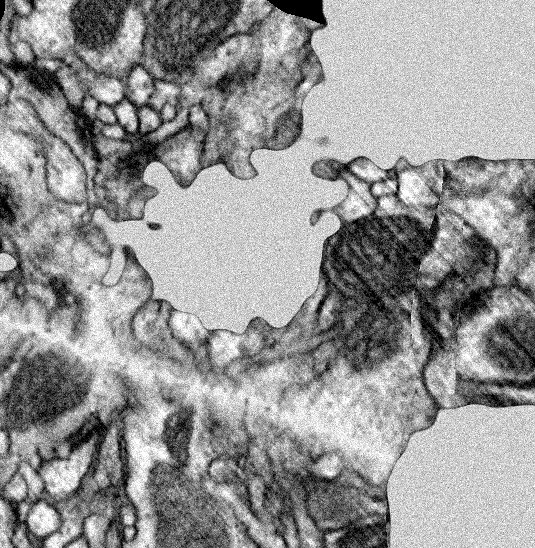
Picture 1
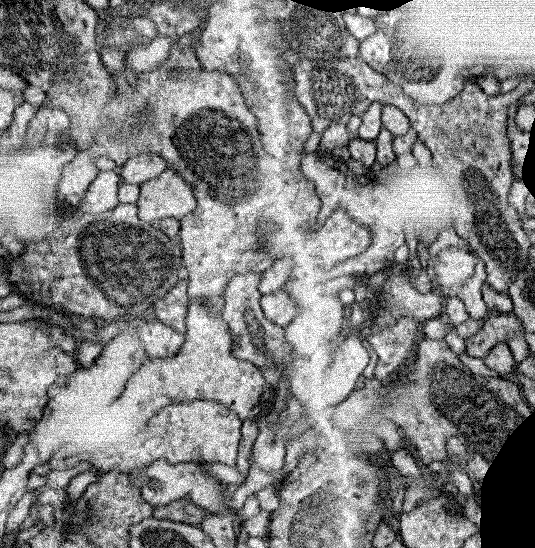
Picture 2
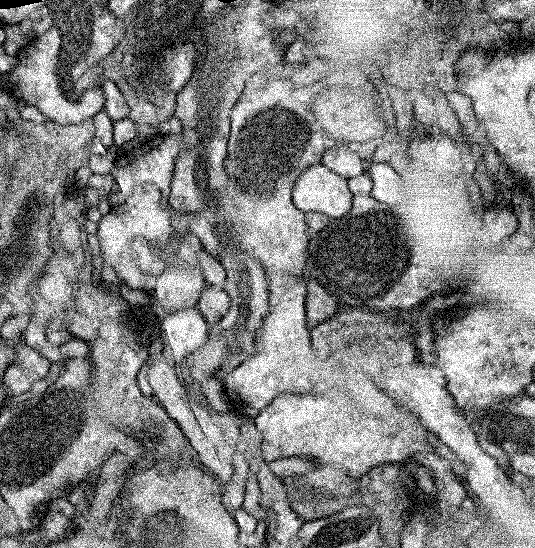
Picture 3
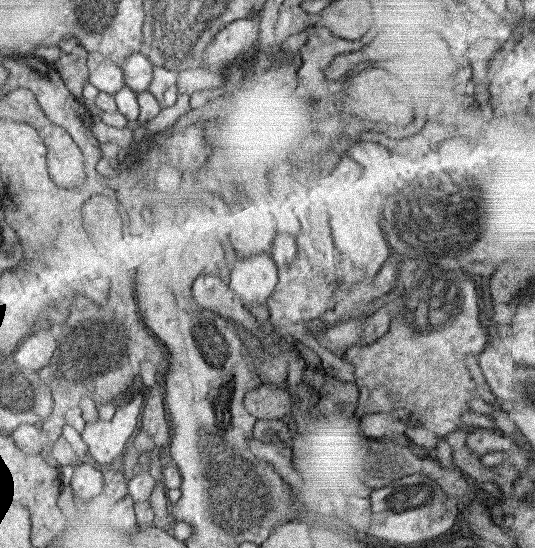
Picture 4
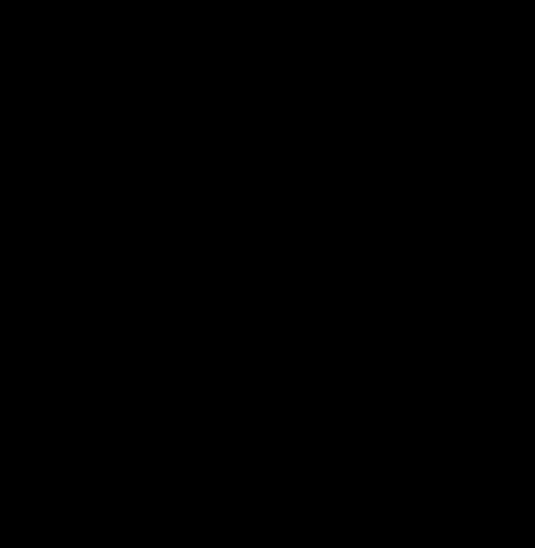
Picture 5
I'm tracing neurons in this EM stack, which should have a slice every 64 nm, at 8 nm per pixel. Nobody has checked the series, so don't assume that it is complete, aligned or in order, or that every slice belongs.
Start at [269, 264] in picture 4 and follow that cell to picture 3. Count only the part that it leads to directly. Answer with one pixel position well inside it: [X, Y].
[184, 333]

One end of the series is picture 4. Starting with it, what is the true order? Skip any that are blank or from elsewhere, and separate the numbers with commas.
4, 1, 3, 2

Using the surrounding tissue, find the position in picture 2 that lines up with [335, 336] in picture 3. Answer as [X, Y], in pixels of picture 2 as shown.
[159, 342]

